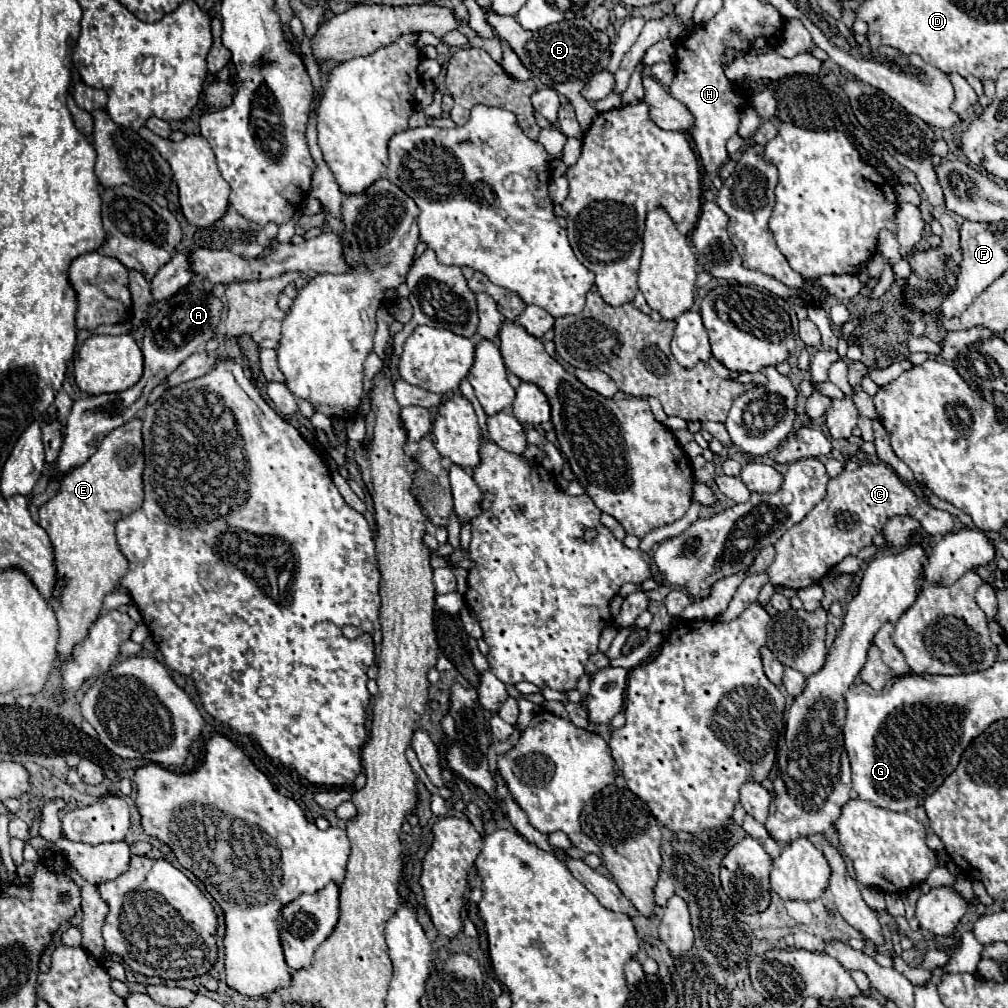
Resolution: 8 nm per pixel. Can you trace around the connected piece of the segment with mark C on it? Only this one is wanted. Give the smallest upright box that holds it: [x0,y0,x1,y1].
[717,463,953,621]

